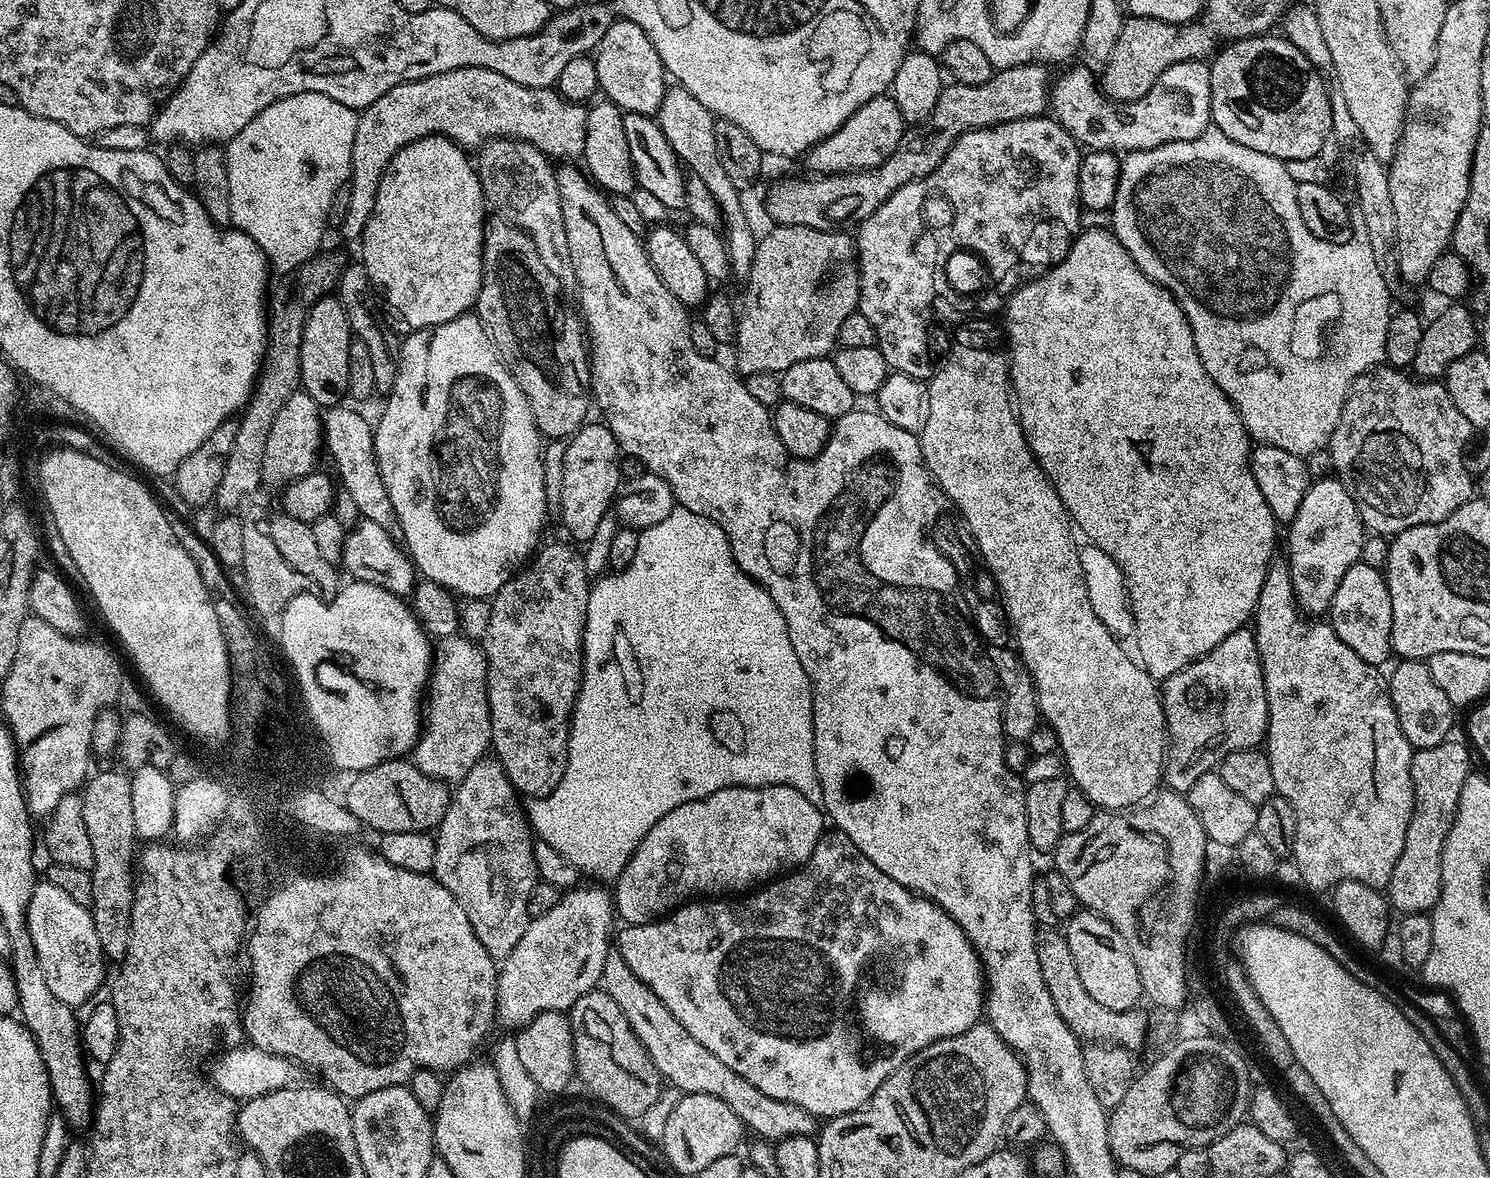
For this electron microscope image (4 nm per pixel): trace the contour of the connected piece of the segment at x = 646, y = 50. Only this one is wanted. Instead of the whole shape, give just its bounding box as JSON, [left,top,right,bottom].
[594,18,666,117]

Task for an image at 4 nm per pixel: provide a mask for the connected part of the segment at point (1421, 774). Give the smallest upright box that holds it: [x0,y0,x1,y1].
[1386,738,1470,913]

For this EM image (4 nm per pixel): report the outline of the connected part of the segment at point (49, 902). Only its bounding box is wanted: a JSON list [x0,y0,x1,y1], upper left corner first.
[28,882,106,1010]

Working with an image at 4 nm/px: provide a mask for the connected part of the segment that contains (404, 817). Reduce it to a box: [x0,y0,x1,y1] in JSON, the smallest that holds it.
[342,758,452,834]

